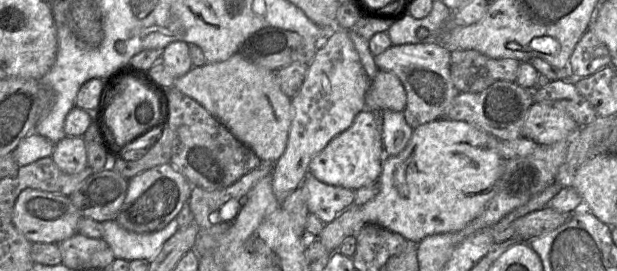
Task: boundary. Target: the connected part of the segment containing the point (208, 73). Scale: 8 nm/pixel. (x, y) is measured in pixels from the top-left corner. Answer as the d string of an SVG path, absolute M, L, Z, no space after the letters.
M236 52L225 61L192 67L185 75L176 78L174 87L201 104L263 163L275 163L285 151L292 121L292 104L291 98L282 92L275 72L252 63Z

